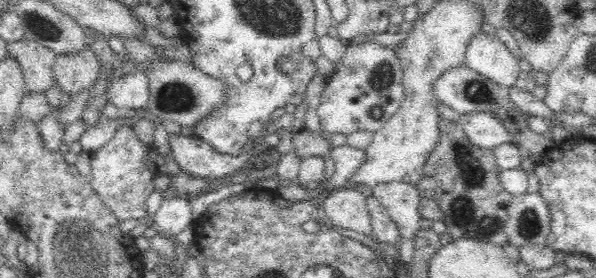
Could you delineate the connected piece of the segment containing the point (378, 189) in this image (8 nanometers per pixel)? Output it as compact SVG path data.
M404 182L376 184L370 189L378 203L386 209L388 216L398 227L401 242L398 245L399 256L405 261L411 259L414 235L420 231L419 213L420 192L417 186Z

